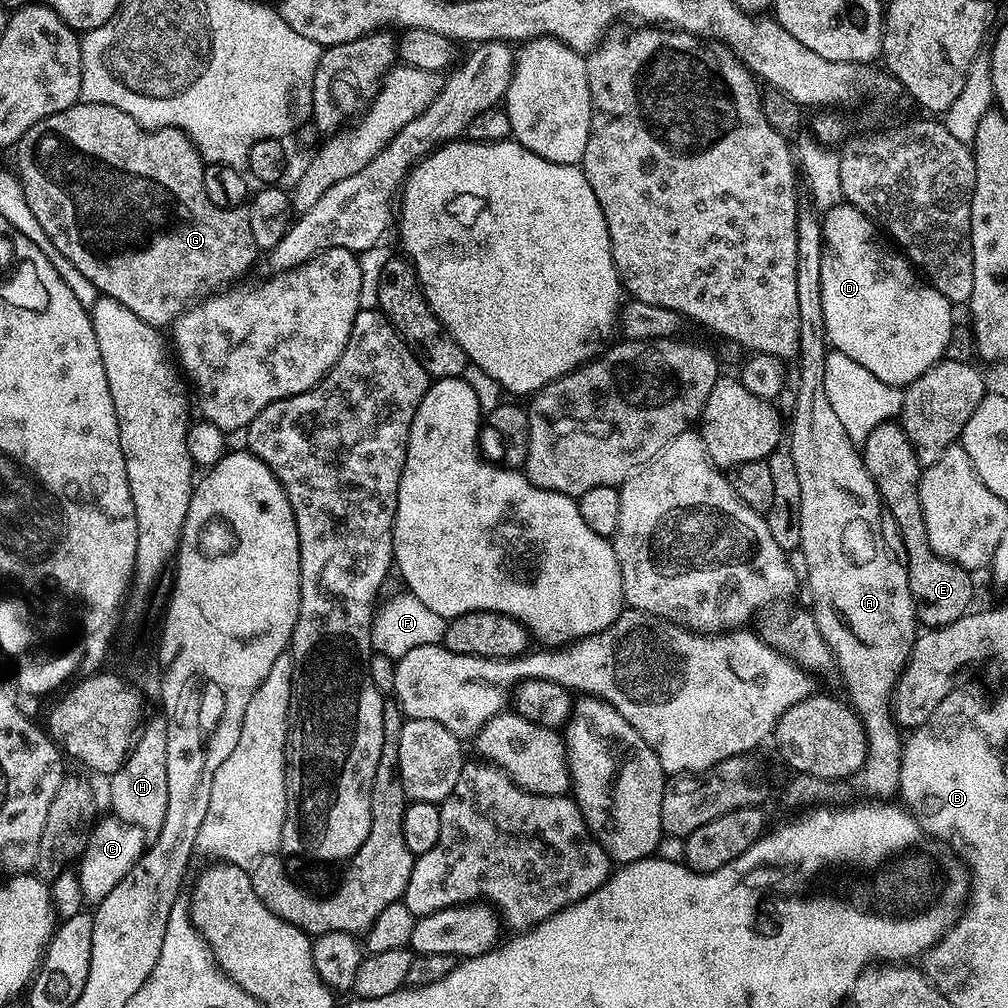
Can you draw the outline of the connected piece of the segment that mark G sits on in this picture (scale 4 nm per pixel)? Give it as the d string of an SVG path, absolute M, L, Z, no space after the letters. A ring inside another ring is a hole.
M77 102L66 110L42 118L42 122L30 126L30 130L26 130L26 134L22 134L22 138L14 145L14 152L16 152L14 172L20 181L21 188L24 189L26 206L30 206L34 218L38 218L38 226L42 226L44 233L50 237L50 242L54 242L54 246L58 246L58 250L62 250L62 254L66 258L70 258L70 262L74 262L74 266L78 266L79 272L96 287L97 293L100 296L109 296L122 302L122 306L126 306L126 310L134 310L134 314L138 314L138 318L142 318L142 322L163 329L164 324L171 325L177 318L183 316L197 297L204 298L209 294L216 294L227 289L224 287L234 283L255 262L258 249L254 242L254 234L250 230L247 207L219 208L206 200L201 165L196 163L197 165L192 164L189 168L184 164L176 165L172 161L171 150L166 145L160 144L160 136L159 131L141 128L138 122L134 122L134 118L130 118L130 114L122 114L122 110L118 110L114 106ZM50 158L52 160L56 158L56 184L52 184L48 180L48 176L44 174L44 162Z

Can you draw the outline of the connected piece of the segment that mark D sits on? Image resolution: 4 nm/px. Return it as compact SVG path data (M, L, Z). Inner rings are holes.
M841 202L827 209L822 218L822 235L822 314L826 318L829 345L846 354L846 358L854 358L858 366L866 366L882 382L893 386L913 384L944 359L954 327L952 301L921 279L917 269L899 251L887 252L877 225L853 204Z

